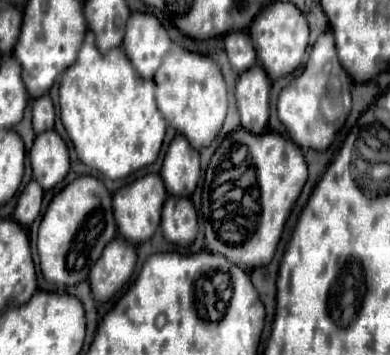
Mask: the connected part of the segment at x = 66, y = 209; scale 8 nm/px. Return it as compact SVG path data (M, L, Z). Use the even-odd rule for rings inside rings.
M79 177L69 183L47 207L41 227L37 253L43 277L57 287L75 287L89 277L93 263L109 241L117 237L111 195L95 177Z

